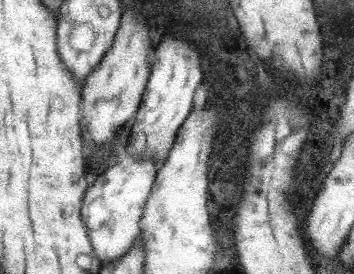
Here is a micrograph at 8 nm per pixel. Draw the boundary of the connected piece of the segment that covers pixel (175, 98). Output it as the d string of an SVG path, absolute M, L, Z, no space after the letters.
M164 35L153 49L153 56L146 88L142 92L134 122L129 128L124 154L146 157L160 167L174 143L179 126L191 115L193 95L202 81L202 73L198 51L174 35Z

